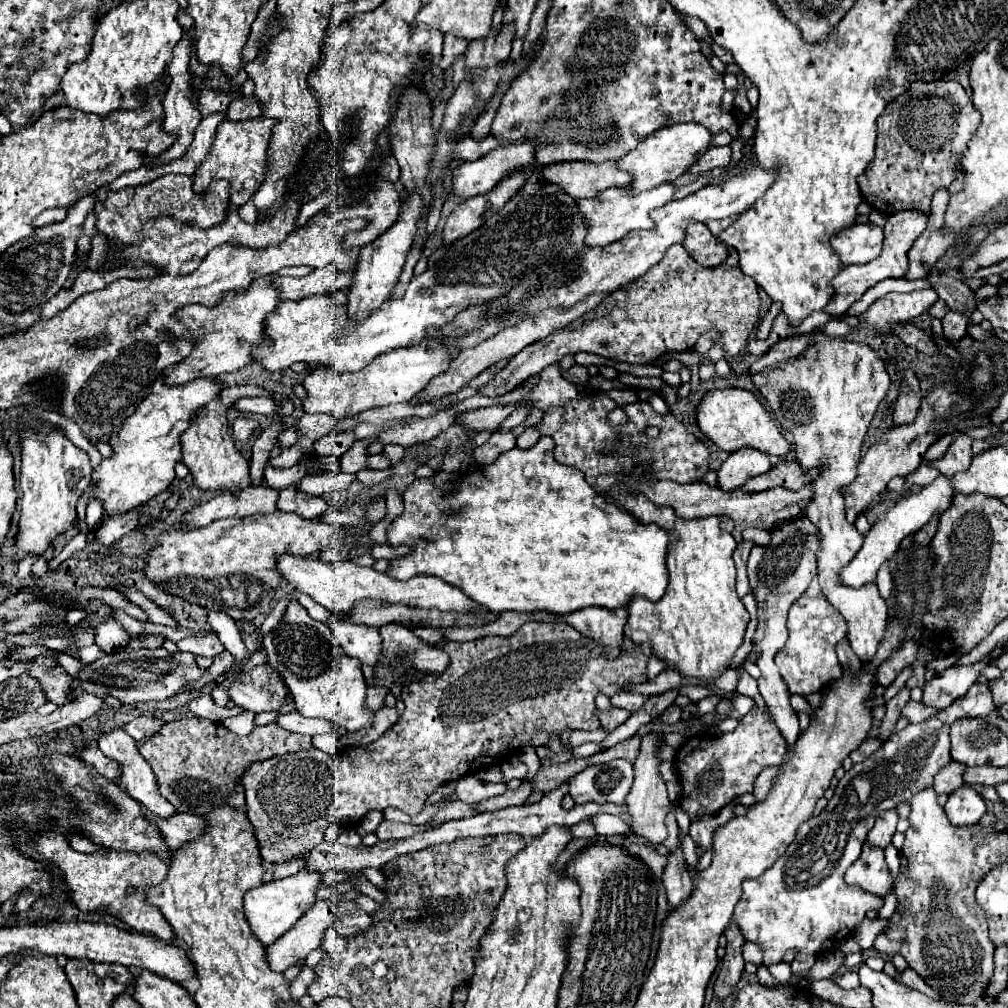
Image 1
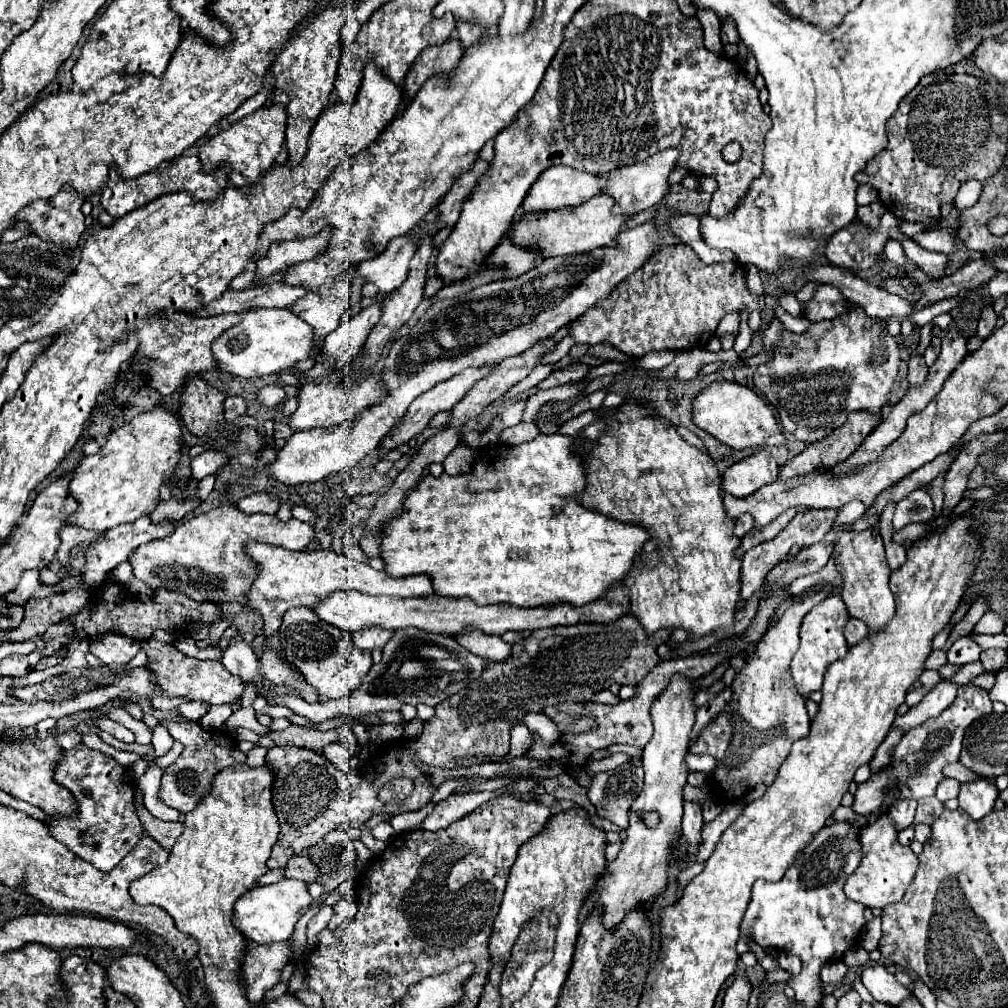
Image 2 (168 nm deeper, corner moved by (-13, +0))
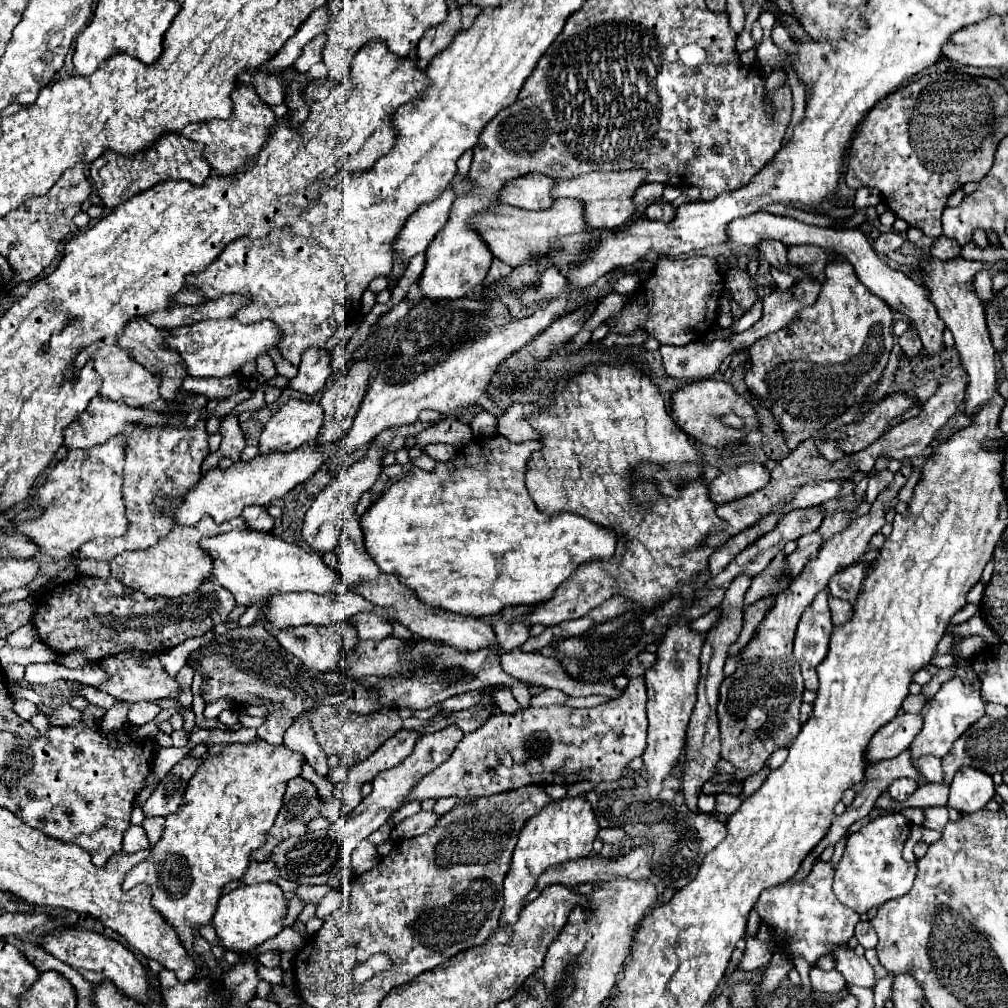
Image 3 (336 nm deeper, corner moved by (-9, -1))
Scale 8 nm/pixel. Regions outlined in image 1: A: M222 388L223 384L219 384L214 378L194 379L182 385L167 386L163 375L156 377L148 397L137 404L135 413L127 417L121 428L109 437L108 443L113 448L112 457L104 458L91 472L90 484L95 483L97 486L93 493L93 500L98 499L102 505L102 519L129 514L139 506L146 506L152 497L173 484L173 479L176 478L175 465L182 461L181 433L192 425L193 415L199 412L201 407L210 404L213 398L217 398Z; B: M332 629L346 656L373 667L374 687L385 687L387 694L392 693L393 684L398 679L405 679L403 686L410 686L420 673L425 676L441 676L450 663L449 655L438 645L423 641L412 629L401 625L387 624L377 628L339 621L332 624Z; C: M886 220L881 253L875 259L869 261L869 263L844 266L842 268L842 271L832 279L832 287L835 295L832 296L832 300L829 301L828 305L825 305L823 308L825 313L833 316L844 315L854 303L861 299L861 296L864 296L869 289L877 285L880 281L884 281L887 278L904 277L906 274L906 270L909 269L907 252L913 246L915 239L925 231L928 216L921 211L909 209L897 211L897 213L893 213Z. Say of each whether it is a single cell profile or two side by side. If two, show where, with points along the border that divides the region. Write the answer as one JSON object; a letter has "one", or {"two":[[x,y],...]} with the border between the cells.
{"A":"one","B":{"two":[[379,628],[378,633],[381,639],[379,658],[373,667]]},"C":"one"}

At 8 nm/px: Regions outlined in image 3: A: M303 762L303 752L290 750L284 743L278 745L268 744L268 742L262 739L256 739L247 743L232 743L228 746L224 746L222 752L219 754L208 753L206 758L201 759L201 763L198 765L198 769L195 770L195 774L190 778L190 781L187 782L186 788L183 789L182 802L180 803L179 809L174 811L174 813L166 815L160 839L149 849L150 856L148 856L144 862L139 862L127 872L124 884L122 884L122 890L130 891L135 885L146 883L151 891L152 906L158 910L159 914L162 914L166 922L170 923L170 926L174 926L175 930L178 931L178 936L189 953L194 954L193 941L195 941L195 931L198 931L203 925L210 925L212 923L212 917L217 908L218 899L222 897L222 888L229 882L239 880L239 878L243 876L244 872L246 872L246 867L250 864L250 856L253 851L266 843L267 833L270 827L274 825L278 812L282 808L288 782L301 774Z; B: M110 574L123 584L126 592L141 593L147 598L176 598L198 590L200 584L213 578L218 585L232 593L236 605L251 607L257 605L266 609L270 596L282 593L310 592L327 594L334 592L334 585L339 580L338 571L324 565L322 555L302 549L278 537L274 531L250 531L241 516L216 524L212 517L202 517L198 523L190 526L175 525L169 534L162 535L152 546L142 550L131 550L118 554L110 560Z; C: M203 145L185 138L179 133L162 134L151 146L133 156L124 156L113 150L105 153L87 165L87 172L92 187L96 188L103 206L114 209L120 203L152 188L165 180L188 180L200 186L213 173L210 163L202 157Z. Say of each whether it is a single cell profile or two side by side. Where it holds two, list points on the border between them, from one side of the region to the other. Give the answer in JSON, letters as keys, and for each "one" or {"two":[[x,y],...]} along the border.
{"A":"one","B":{"two":[[246,529],[230,529],[203,537],[199,541],[199,547],[210,560],[211,576]]},"C":"one"}

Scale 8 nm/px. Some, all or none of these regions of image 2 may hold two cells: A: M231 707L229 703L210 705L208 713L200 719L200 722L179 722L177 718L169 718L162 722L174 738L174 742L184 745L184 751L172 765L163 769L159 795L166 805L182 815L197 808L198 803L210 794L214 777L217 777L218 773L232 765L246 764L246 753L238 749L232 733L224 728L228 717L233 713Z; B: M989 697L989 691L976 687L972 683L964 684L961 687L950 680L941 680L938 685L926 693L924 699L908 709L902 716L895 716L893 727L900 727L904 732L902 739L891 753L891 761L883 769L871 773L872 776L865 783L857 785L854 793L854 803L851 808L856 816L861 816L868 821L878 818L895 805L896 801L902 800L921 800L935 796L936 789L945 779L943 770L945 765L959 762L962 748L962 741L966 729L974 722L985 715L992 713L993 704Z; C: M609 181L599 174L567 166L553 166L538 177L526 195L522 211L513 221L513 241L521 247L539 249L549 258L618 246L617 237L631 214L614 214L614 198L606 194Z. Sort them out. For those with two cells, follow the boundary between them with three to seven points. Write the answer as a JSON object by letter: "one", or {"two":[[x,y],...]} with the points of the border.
{"A":{"two":[[199,722],[205,730],[224,728]]},"B":{"two":[[959,687],[956,692],[956,698],[948,708],[905,732]]},"C":{"two":[[604,192],[592,196],[577,205],[539,210],[537,212],[522,211]]}}

